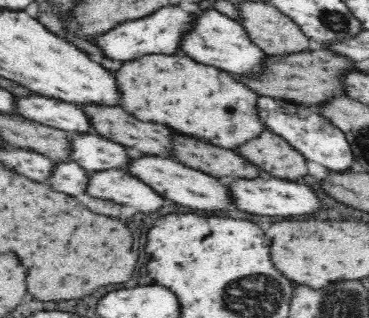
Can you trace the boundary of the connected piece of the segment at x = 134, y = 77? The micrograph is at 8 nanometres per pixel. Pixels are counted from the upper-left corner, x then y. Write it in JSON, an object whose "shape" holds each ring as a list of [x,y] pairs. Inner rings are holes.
{"shape":[[[143,55],[125,61],[117,71],[121,91],[125,91],[125,107],[137,119],[165,123],[185,135],[201,137],[234,150],[267,130],[259,115],[259,92],[241,83],[235,75],[211,65],[197,63],[185,55]]]}

